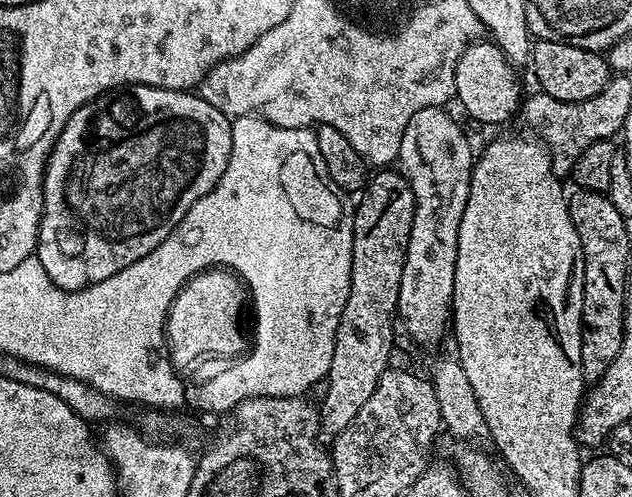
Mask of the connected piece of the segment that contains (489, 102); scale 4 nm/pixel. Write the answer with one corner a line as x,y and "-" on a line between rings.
490,39
471,42
467,50
457,59
455,68
454,100
475,121
483,125
499,125
511,116
516,116
521,105
519,97
519,77
516,66
508,61
507,56

